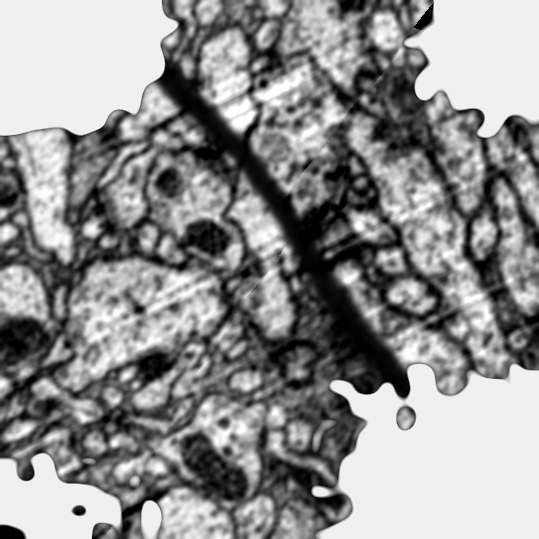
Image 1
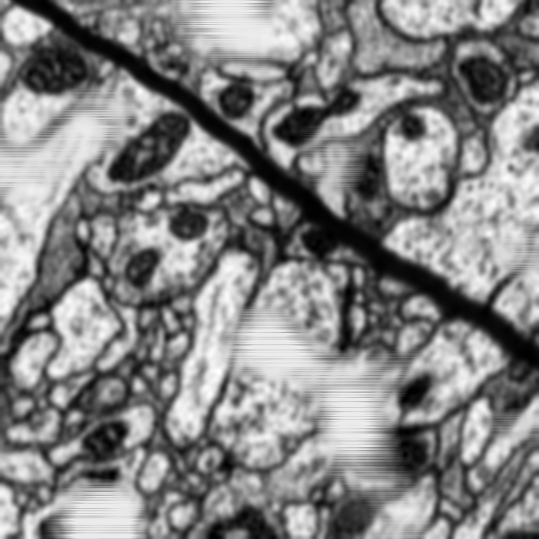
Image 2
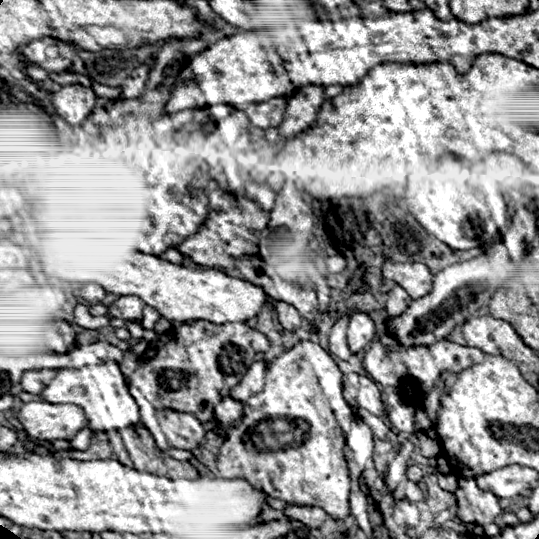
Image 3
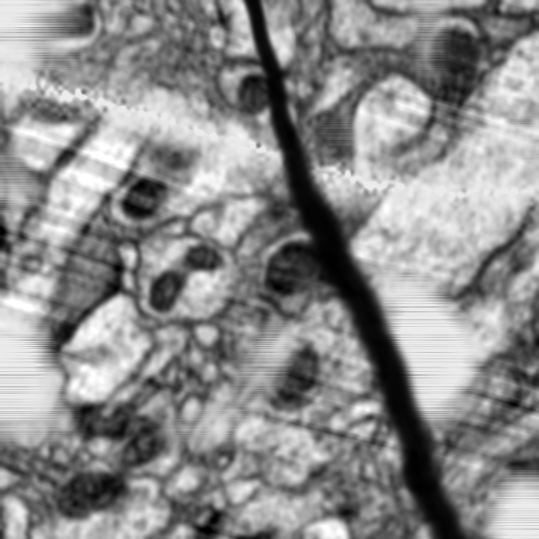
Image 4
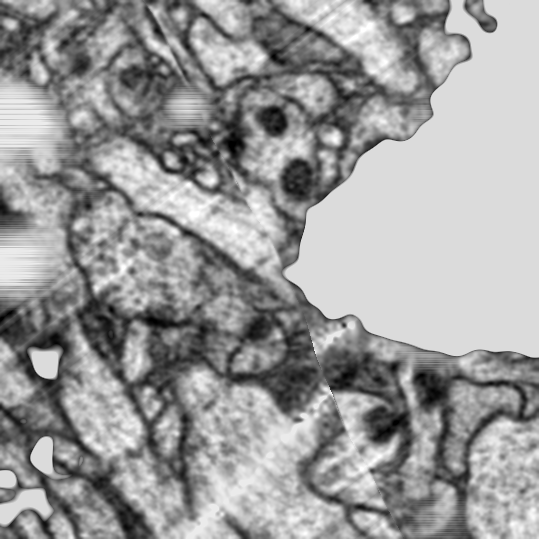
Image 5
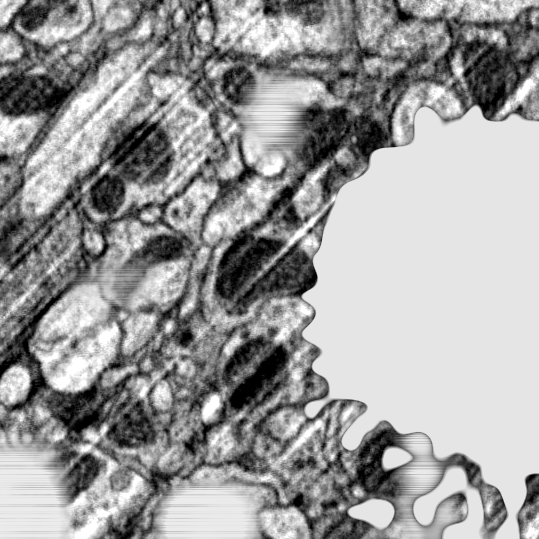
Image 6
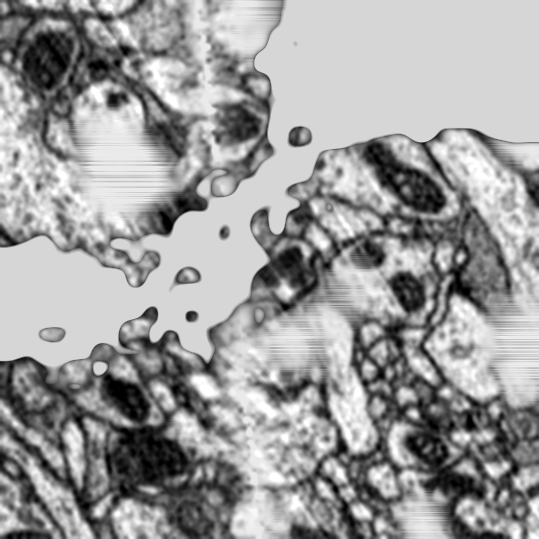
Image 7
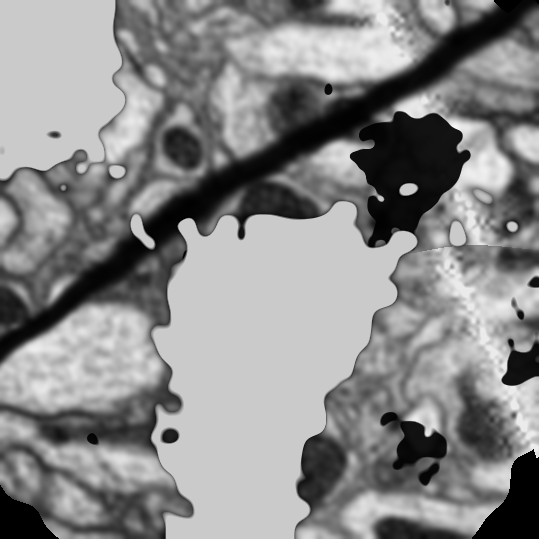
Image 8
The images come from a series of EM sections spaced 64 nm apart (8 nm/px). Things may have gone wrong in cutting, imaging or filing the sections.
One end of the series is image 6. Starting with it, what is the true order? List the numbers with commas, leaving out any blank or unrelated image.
6, 8, 4, 7, 2, 3, 5, 1

